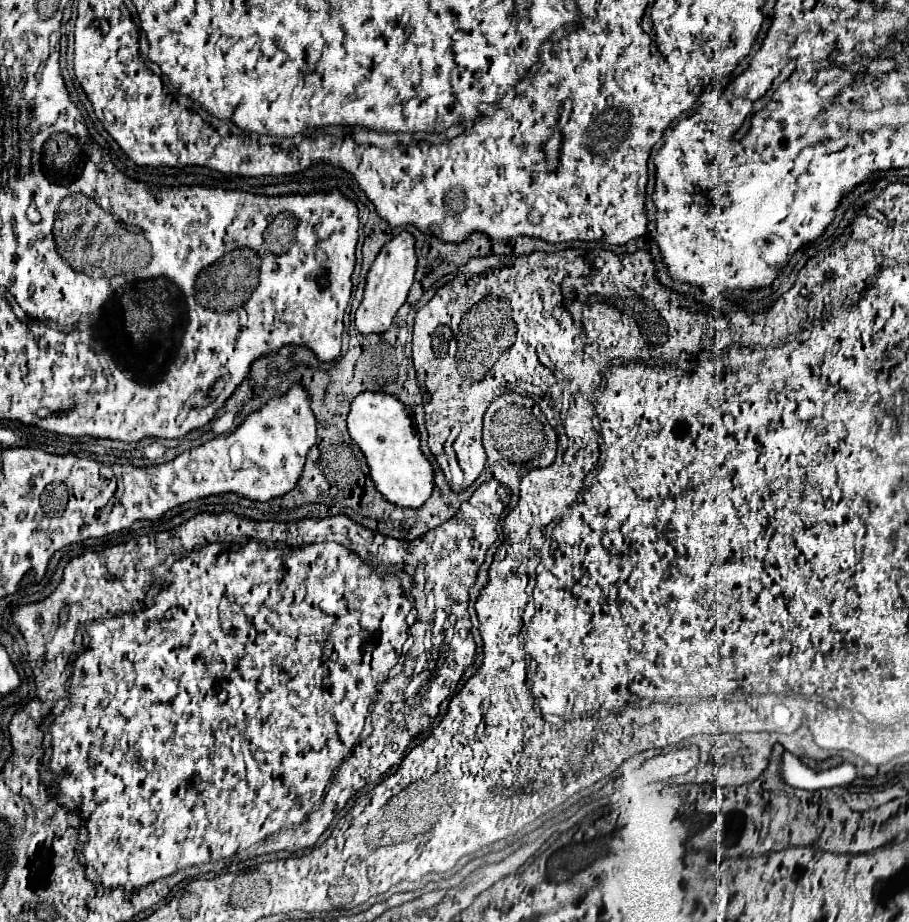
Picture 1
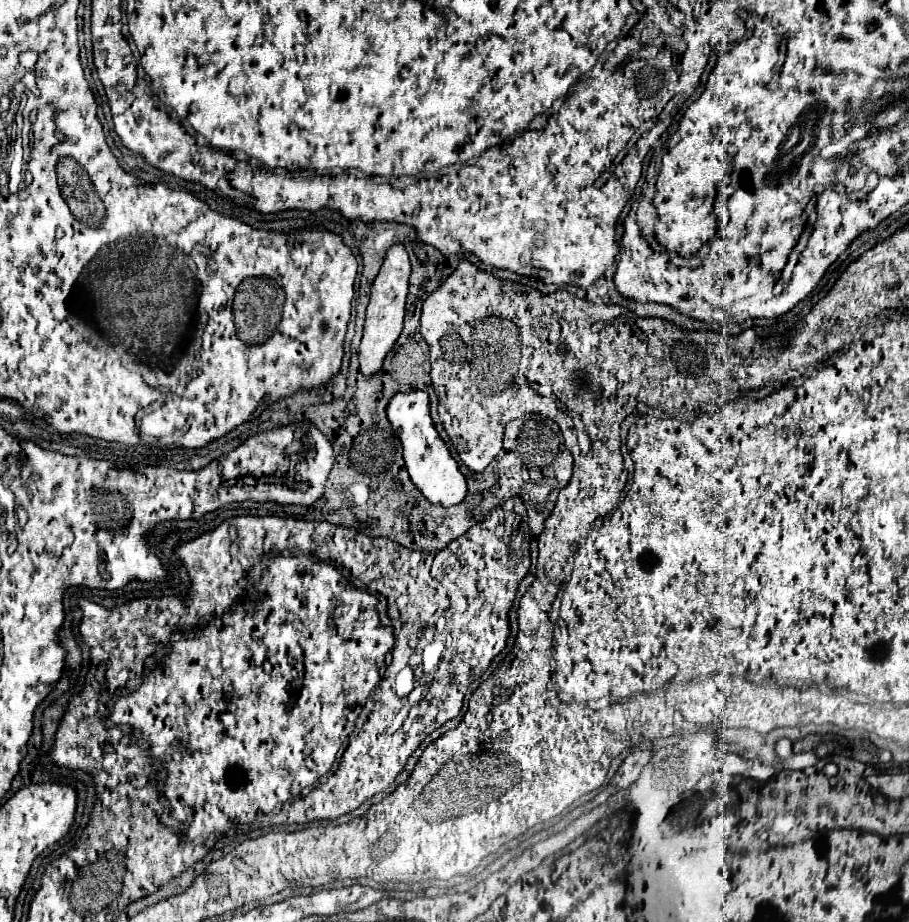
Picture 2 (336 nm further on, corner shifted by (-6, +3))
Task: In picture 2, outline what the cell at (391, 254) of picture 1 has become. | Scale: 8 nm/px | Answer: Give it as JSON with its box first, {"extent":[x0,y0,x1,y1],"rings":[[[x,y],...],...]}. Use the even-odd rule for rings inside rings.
{"extent":[360,244,410,376],"rings":[[[394,244],[384,258],[384,264],[374,278],[372,292],[370,292],[370,304],[366,308],[366,322],[364,322],[364,338],[360,342],[360,368],[366,376],[372,376],[380,370],[384,356],[392,350],[394,342],[398,340],[402,332],[404,322],[404,306],[406,306],[406,294],[408,294],[408,278],[410,278],[410,260],[408,252],[402,244]]]}

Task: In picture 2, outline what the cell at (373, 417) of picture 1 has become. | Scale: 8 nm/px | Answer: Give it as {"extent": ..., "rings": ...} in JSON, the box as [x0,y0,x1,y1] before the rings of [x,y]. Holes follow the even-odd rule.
{"extent":[386,390,466,506],"rings":[[[422,390],[414,392],[396,392],[392,400],[386,406],[388,422],[392,424],[392,430],[398,434],[402,442],[402,458],[406,464],[406,470],[410,474],[410,480],[414,486],[424,494],[424,498],[432,504],[440,506],[454,506],[466,496],[466,478],[458,470],[456,460],[450,456],[450,450],[446,448],[444,440],[438,436],[432,418],[430,418],[430,406],[428,406],[428,394]]]}

